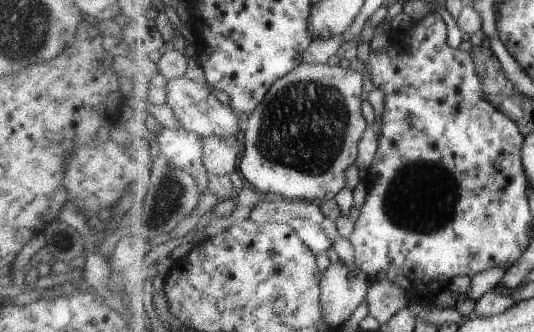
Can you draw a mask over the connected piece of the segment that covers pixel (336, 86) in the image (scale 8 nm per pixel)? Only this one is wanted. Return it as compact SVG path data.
M302 63L285 77L279 78L243 126L245 151L239 170L245 184L292 201L323 203L336 198L336 194L346 186L346 170L356 162L358 142L368 126L362 114L362 86L362 72L356 72L351 67L330 66L328 63Z

